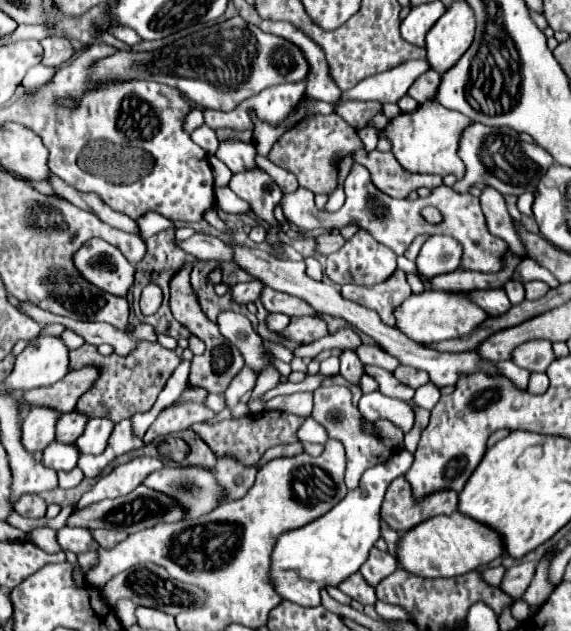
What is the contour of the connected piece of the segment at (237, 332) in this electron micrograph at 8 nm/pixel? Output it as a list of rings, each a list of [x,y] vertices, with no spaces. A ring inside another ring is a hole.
[[[223,310],[217,316],[217,326],[219,326],[221,334],[239,348],[245,362],[253,364],[253,368],[257,368],[257,372],[271,364],[269,362],[271,352],[263,346],[261,336],[253,330],[247,316],[233,312],[233,310]]]

